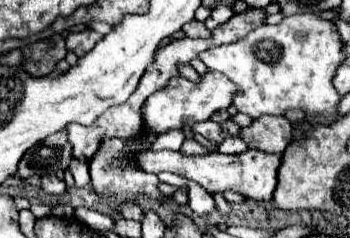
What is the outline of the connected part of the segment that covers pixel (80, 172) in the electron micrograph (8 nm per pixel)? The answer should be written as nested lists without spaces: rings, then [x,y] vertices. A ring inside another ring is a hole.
[[[72,159],[70,163],[70,171],[76,179],[76,187],[84,187],[90,183],[90,175],[88,175],[88,163],[82,163],[78,159]]]

